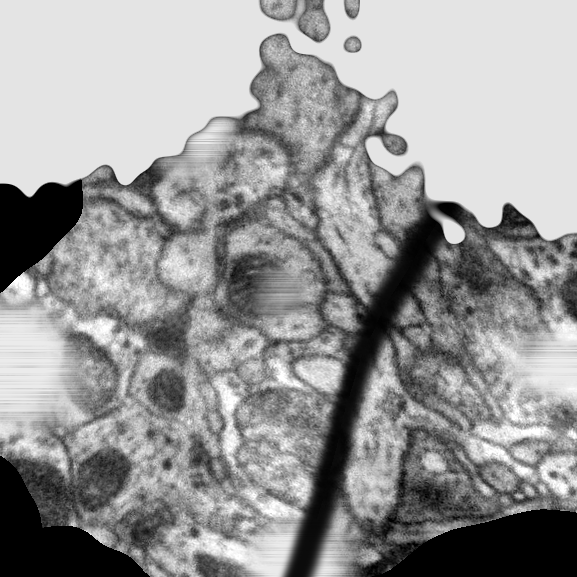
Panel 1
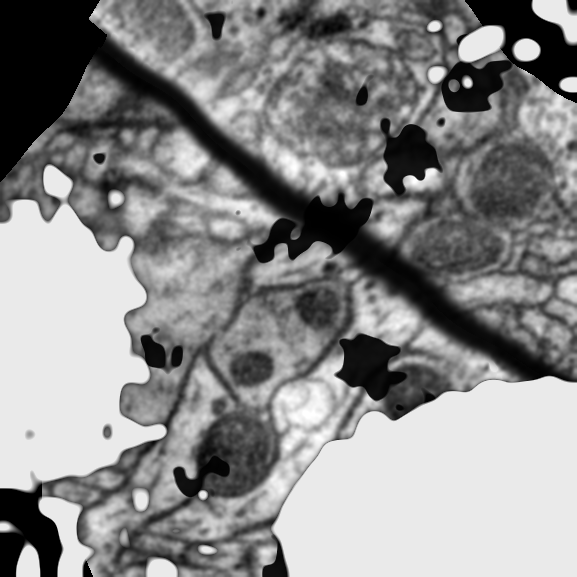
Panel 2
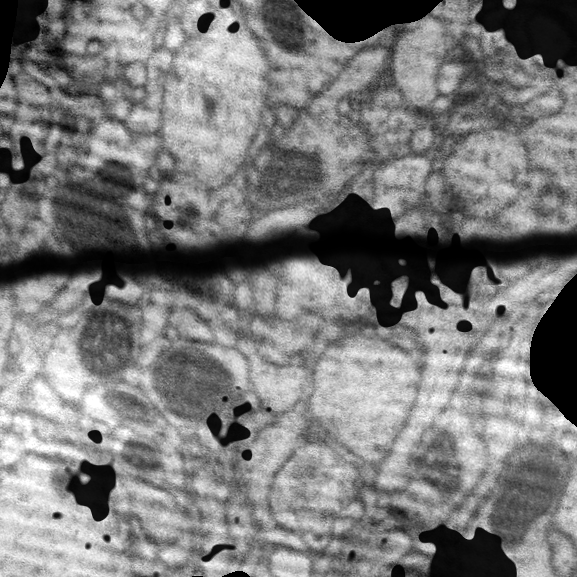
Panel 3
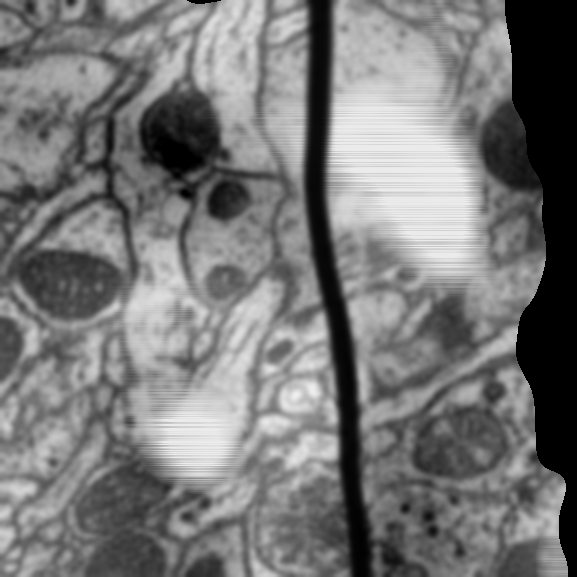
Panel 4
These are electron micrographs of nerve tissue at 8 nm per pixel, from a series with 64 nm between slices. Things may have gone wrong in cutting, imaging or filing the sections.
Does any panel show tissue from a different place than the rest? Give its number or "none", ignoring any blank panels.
3

